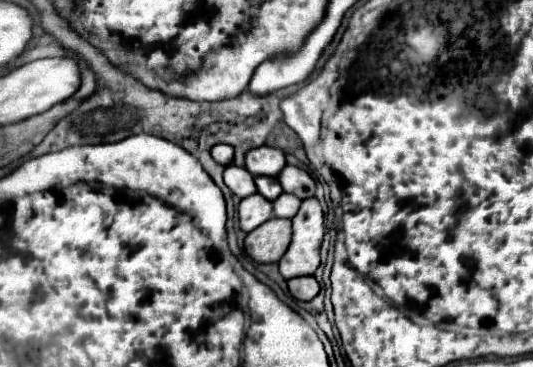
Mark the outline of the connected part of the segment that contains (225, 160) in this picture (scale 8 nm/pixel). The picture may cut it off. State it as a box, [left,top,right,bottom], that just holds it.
[211,145,233,165]

